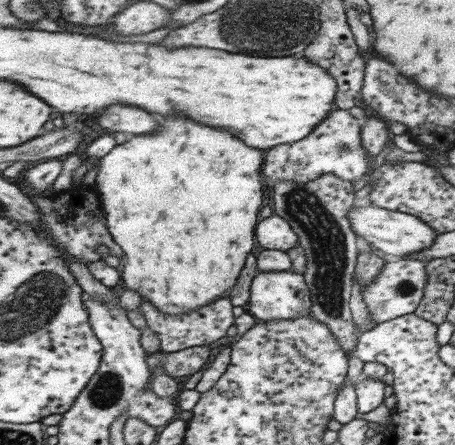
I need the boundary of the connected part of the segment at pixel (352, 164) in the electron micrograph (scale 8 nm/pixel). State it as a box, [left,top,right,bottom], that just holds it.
[263,109,374,183]

